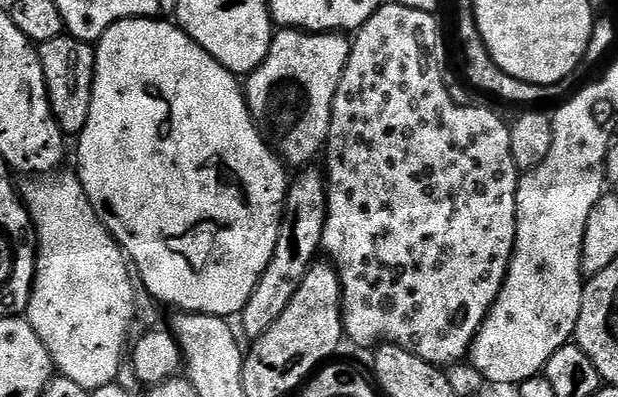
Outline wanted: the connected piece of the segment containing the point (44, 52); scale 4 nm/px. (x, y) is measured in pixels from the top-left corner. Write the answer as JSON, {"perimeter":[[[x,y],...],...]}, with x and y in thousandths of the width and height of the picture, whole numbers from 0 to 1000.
{"perimeter":[[[104,88],[61,116],[66,179],[76,212],[76,247],[104,338],[126,340],[144,300],[144,259],[154,207],[154,126],[142,106]]]}

